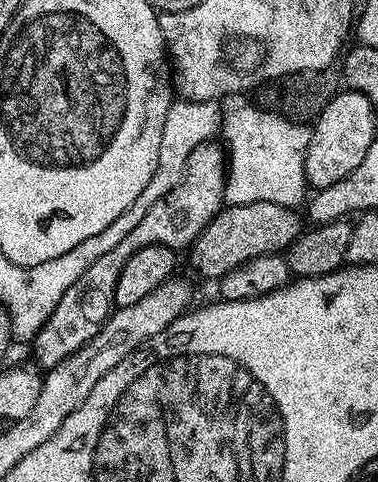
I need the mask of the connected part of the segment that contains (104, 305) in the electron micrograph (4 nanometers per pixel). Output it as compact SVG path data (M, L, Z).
M211 141L200 145L188 157L186 171L180 180L167 195L148 213L144 213L140 225L120 241L120 245L115 245L104 253L104 257L96 257L91 263L86 264L84 273L60 297L56 309L52 309L52 317L34 334L32 346L34 346L34 359L39 363L37 366L42 369L49 369L60 365L72 353L79 351L85 343L92 341L96 333L106 320L110 318L115 310L114 294L116 293L116 281L120 277L120 269L128 265L128 257L140 249L155 243L175 249L189 248L197 239L198 235L210 224L212 217L217 215L224 206L226 197L226 169L228 166L228 155L221 146L217 147L217 142Z

